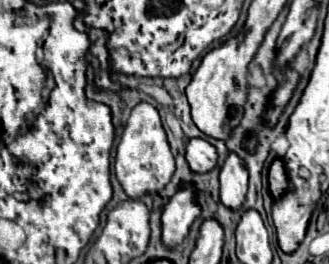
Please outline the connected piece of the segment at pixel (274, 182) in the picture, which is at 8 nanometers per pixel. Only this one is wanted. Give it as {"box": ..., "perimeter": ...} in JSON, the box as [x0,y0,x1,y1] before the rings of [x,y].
{"box":[268,160,286,198],"perimeter":[[[274,160],[274,164],[270,166],[270,174],[268,174],[268,180],[270,180],[270,192],[274,198],[278,198],[284,190],[286,190],[286,168],[282,164],[282,160]]]}

